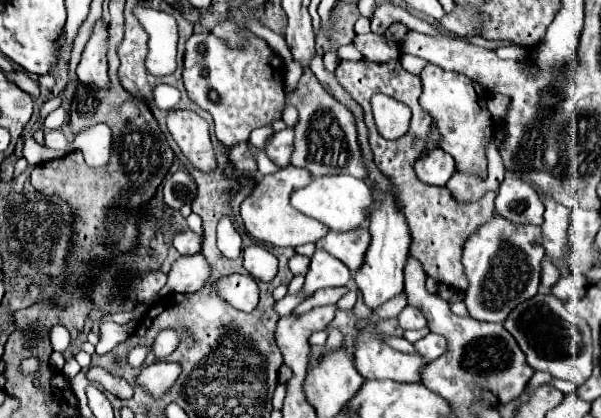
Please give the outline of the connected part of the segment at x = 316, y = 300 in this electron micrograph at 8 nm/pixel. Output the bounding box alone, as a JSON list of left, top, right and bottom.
[295,287,349,315]

